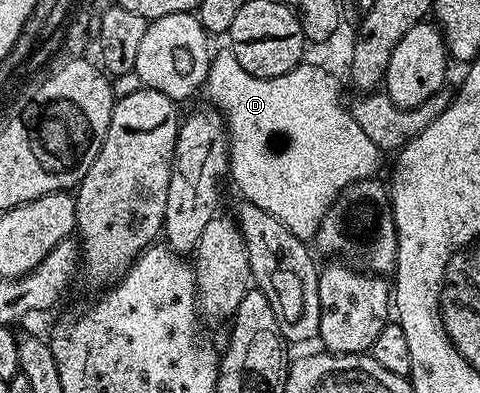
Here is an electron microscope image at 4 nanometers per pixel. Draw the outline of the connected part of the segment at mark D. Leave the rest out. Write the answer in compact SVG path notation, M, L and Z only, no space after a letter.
M222 49L218 56L215 54L211 58L207 71L204 94L214 102L211 104L222 112L222 118L226 120L230 140L229 178L234 178L245 202L264 209L264 213L272 213L272 217L292 229L292 233L303 241L313 240L320 229L320 221L343 189L379 174L378 147L372 137L367 137L364 129L356 125L344 103L342 107L338 100L338 82L324 69L304 62L280 77L252 77L252 73L248 73L228 49Z

